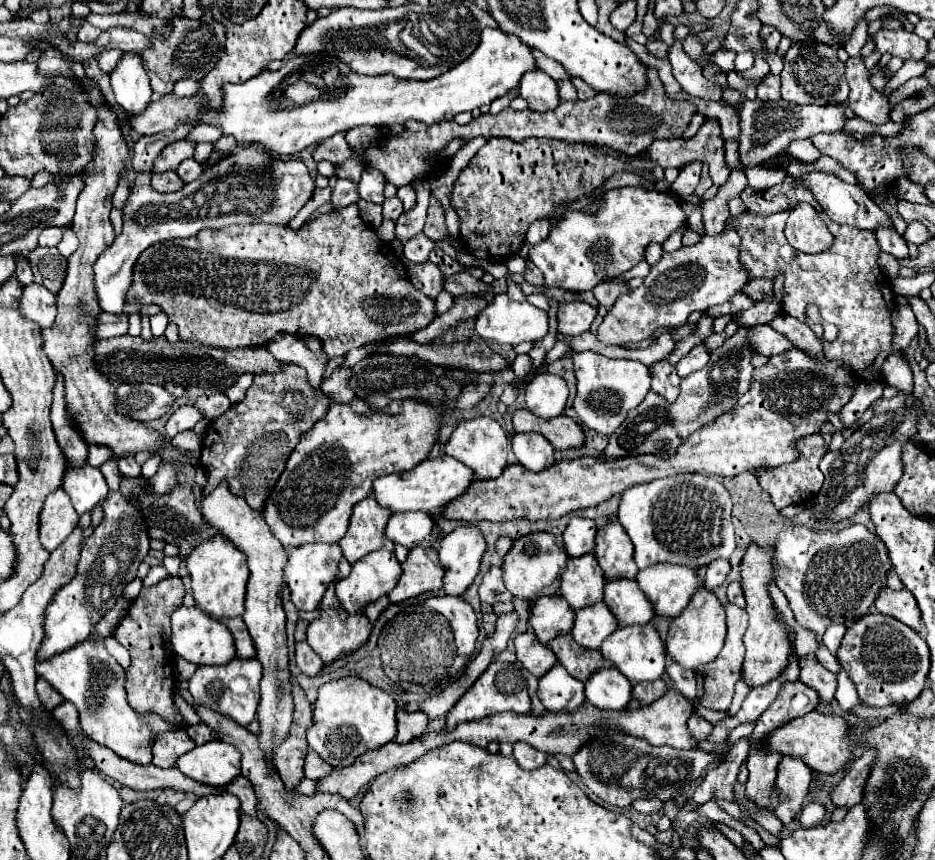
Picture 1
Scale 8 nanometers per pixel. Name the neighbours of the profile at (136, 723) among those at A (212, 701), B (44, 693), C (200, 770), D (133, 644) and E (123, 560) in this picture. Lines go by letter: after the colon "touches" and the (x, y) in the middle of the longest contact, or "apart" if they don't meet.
A: apart
B: touches (52, 686)
C: apart
D: touches (139, 712)
E: touches (63, 652)

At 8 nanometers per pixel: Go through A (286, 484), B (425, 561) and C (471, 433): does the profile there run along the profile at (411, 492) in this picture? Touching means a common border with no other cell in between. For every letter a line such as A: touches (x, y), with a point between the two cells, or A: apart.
A: touches (395, 472)
B: apart
C: touches (460, 462)

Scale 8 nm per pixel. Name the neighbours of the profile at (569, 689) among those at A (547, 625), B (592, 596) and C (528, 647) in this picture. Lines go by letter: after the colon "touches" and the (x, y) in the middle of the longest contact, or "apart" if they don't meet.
A: apart
B: apart
C: touches (548, 671)

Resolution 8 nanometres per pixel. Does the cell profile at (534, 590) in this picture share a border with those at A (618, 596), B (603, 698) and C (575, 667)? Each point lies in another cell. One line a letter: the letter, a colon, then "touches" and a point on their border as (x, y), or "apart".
A: apart
B: apart
C: apart

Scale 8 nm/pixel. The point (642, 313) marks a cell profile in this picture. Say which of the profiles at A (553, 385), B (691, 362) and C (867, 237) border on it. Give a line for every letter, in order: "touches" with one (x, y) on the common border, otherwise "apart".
A: apart
B: apart
C: touches (738, 248)

